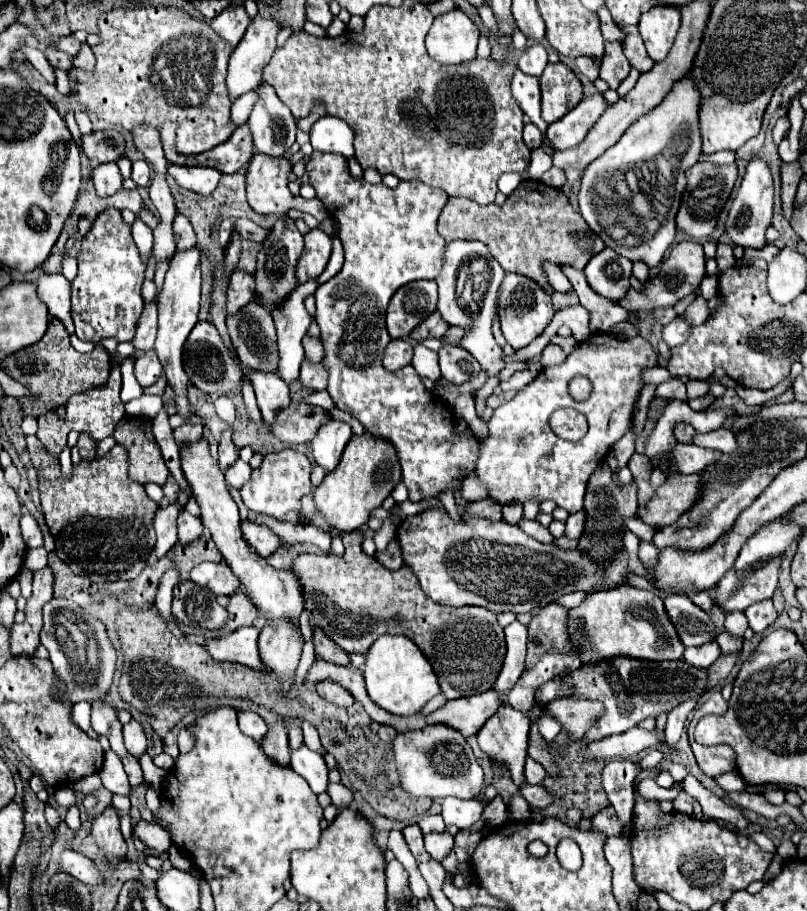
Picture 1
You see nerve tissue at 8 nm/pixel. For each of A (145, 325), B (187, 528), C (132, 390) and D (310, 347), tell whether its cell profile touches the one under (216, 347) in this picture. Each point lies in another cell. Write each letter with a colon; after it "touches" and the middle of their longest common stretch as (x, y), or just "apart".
A: apart
B: apart
C: apart
D: apart

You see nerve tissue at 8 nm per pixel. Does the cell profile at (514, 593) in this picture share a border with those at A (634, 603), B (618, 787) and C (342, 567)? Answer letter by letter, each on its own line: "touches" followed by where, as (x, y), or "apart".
A: touches (609, 588)
B: apart
C: touches (439, 602)

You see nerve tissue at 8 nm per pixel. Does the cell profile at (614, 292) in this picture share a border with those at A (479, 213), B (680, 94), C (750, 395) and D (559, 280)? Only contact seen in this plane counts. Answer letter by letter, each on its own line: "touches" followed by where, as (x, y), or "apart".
A: touches (593, 256)
B: touches (619, 253)
C: apart
D: apart

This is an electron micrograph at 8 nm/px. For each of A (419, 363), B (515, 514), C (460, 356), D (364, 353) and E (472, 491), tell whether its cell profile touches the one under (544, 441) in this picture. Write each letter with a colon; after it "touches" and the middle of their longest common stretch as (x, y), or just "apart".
A: apart
B: touches (513, 503)
C: apart
D: touches (476, 456)
E: touches (480, 483)

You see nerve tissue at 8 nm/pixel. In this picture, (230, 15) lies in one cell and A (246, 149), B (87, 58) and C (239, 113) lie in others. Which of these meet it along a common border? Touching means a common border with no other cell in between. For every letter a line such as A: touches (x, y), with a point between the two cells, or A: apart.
A: apart
B: apart
C: apart

